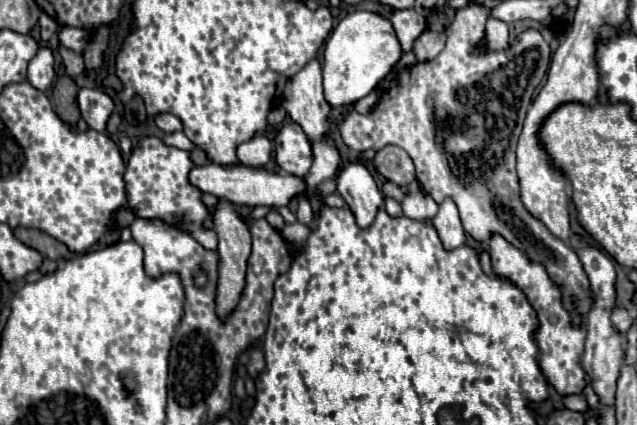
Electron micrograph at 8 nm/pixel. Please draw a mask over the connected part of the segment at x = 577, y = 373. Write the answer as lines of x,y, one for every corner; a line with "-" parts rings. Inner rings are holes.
493,235
489,243
489,255
493,263
493,271
497,277
507,277
513,285
519,285
523,289
527,301
535,309
539,317
539,329
535,329
535,341
539,345
539,363
543,373
547,375
549,383
559,391
559,395
567,393
579,393
589,383
587,373
583,371
579,359
583,355
583,343
587,329
581,325
581,329
575,329
571,325
571,315
561,305
561,291
547,275
545,267
539,263
529,261
519,249
515,249
511,243
507,243
501,235

